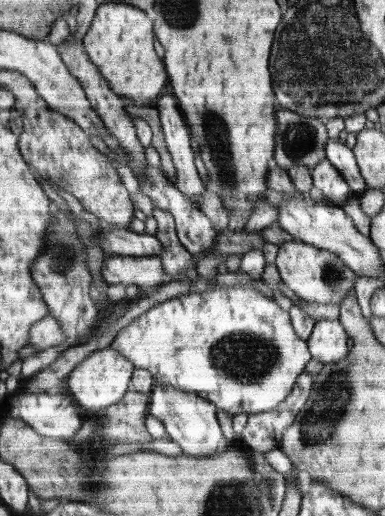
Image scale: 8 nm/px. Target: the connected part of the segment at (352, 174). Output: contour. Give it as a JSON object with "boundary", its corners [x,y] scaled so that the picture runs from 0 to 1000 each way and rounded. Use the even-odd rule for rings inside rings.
{"boundary":[[[855,267],[844,283],[847,308],[870,322],[894,349],[909,359],[919,376],[935,378],[953,364],[945,343],[932,331],[917,291],[901,281],[883,277],[878,267]]]}

